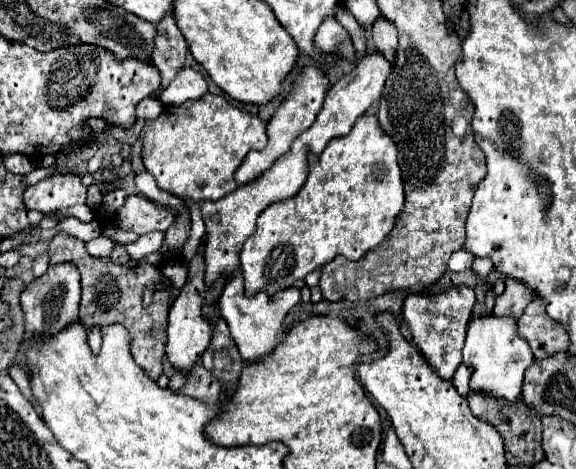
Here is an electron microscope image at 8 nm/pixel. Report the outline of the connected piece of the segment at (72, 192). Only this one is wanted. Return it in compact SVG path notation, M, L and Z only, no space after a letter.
M55 175L39 181L25 191L27 210L55 213L75 203L85 203L87 187L79 183L79 175Z

